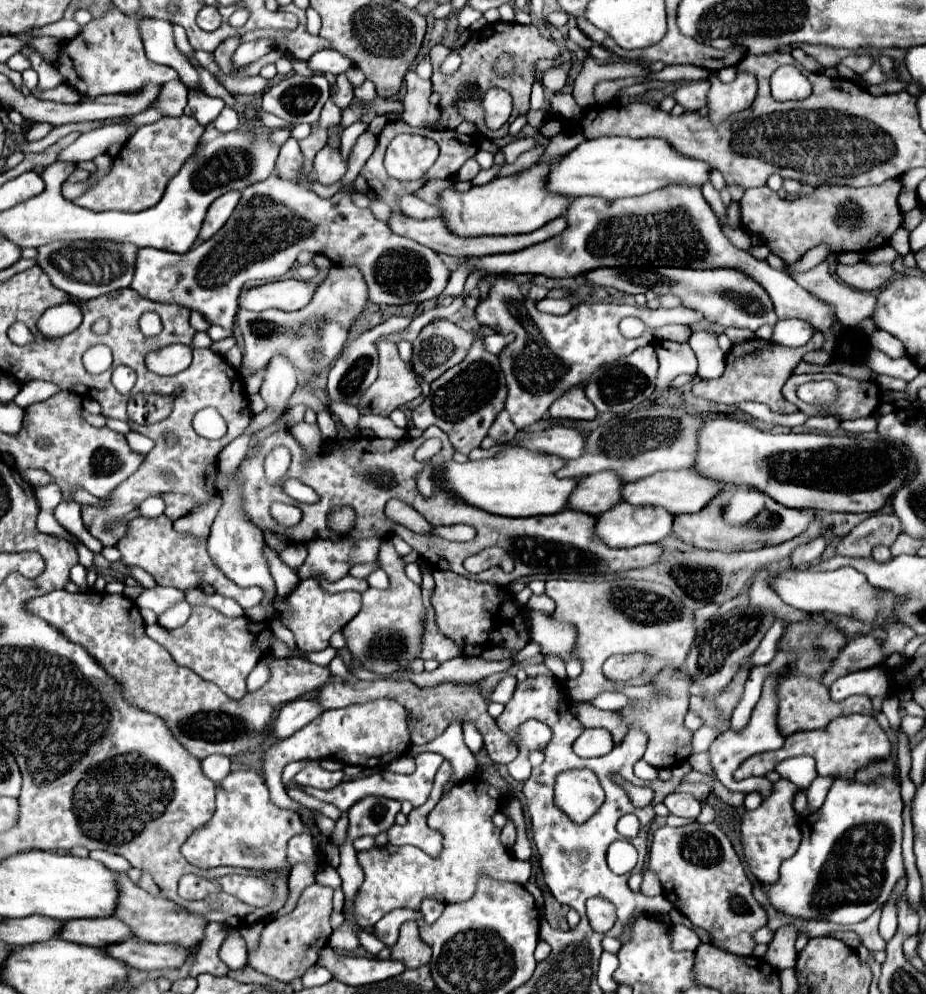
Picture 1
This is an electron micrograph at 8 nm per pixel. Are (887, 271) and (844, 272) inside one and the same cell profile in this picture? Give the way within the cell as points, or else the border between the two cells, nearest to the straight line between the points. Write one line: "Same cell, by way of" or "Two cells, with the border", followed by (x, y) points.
Same cell, by way of (865, 274)

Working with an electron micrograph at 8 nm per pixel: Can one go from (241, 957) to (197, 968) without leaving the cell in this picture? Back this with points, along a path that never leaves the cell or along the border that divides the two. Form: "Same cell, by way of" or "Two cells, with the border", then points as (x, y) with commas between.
Two cells, with the border (226, 933), (224, 936), (224, 941), (220, 946), (218, 956), (219, 959), (223, 961), (223, 963), (227, 964), (227, 967), (229, 967), (230, 970)

